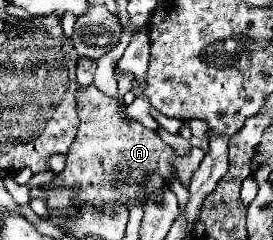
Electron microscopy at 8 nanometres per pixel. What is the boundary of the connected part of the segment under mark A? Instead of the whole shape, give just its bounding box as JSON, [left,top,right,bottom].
[49,88,205,218]

